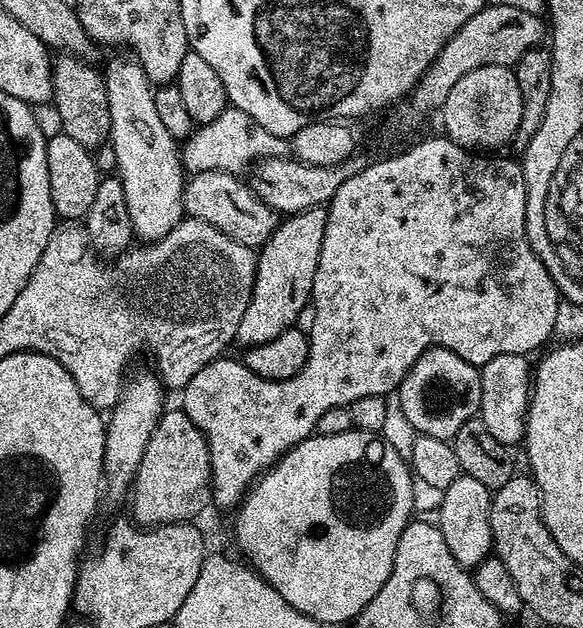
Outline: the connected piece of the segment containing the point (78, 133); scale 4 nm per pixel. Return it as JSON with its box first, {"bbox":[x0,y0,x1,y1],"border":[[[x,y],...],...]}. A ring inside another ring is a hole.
{"bbox":[52,56,110,151],"border":[[[57,56],[52,66],[52,101],[58,107],[58,115],[62,115],[63,133],[70,135],[70,139],[82,143],[89,151],[99,150],[109,140],[110,103],[104,74],[99,68],[96,70],[81,57]]]}

